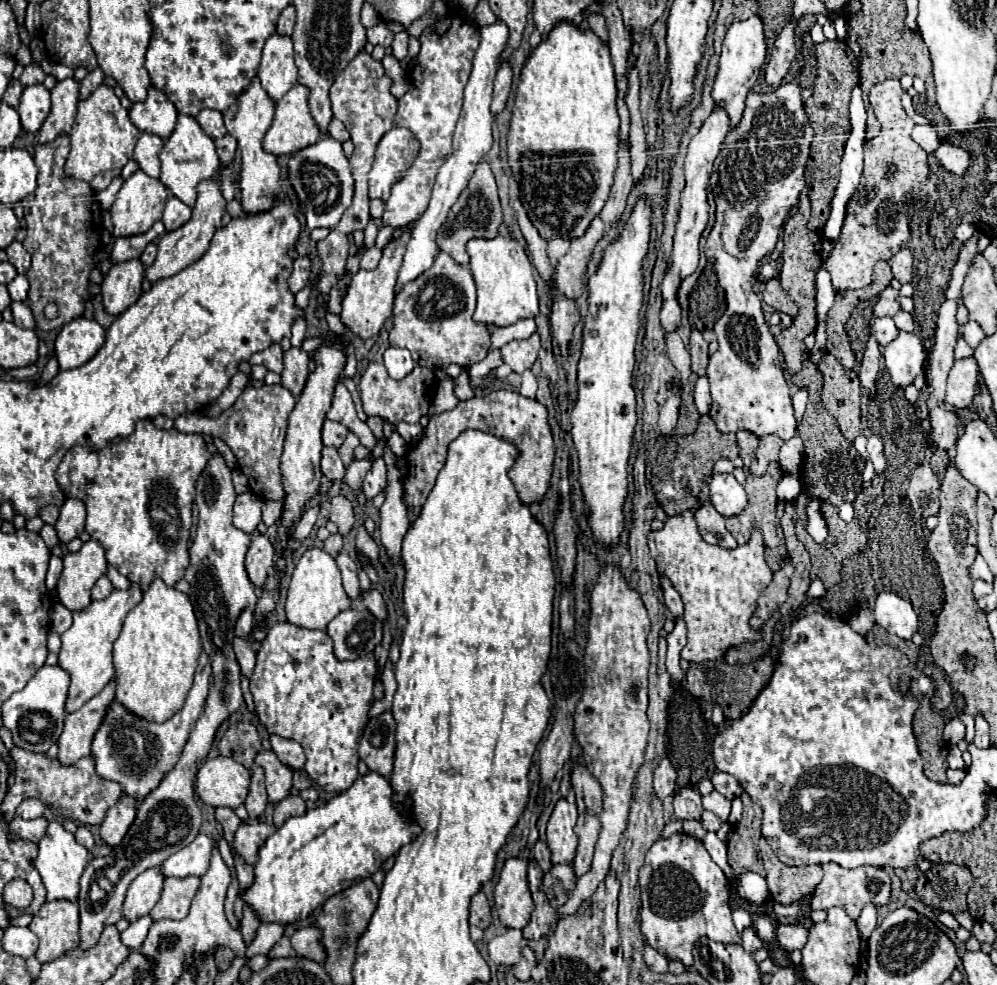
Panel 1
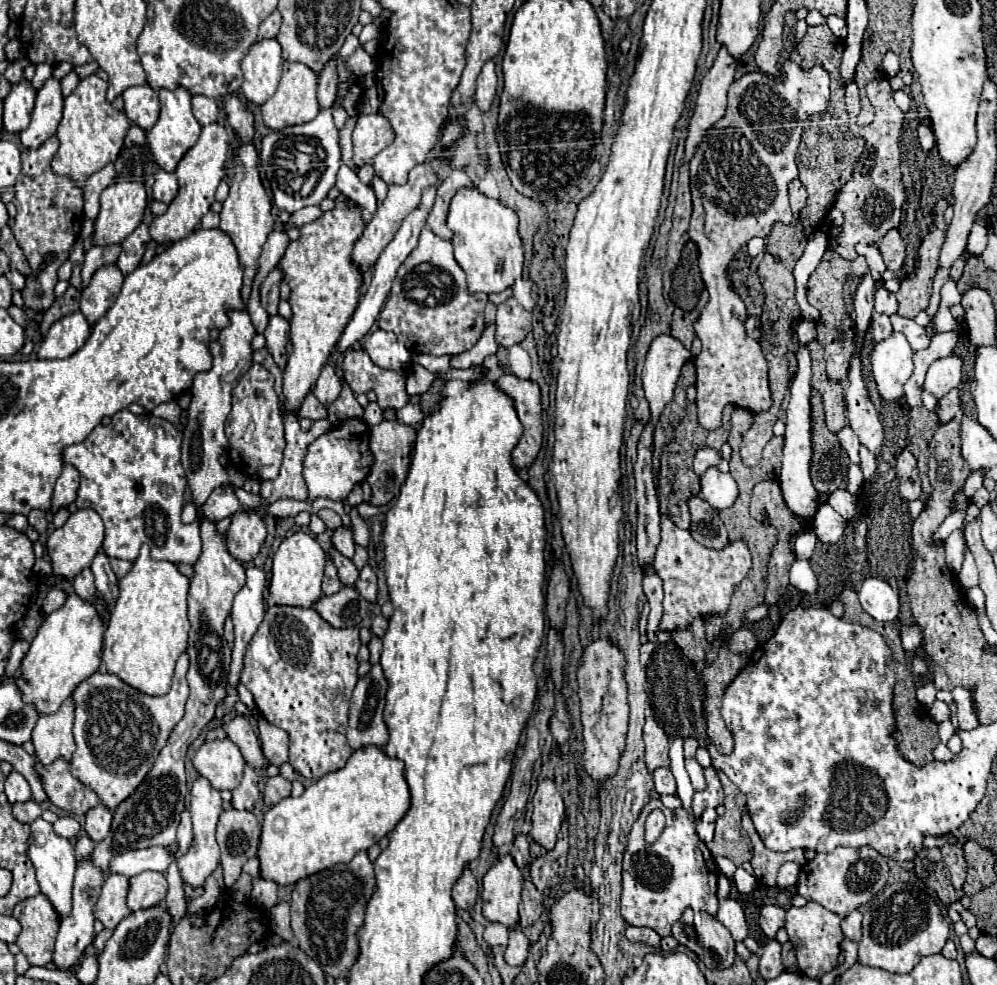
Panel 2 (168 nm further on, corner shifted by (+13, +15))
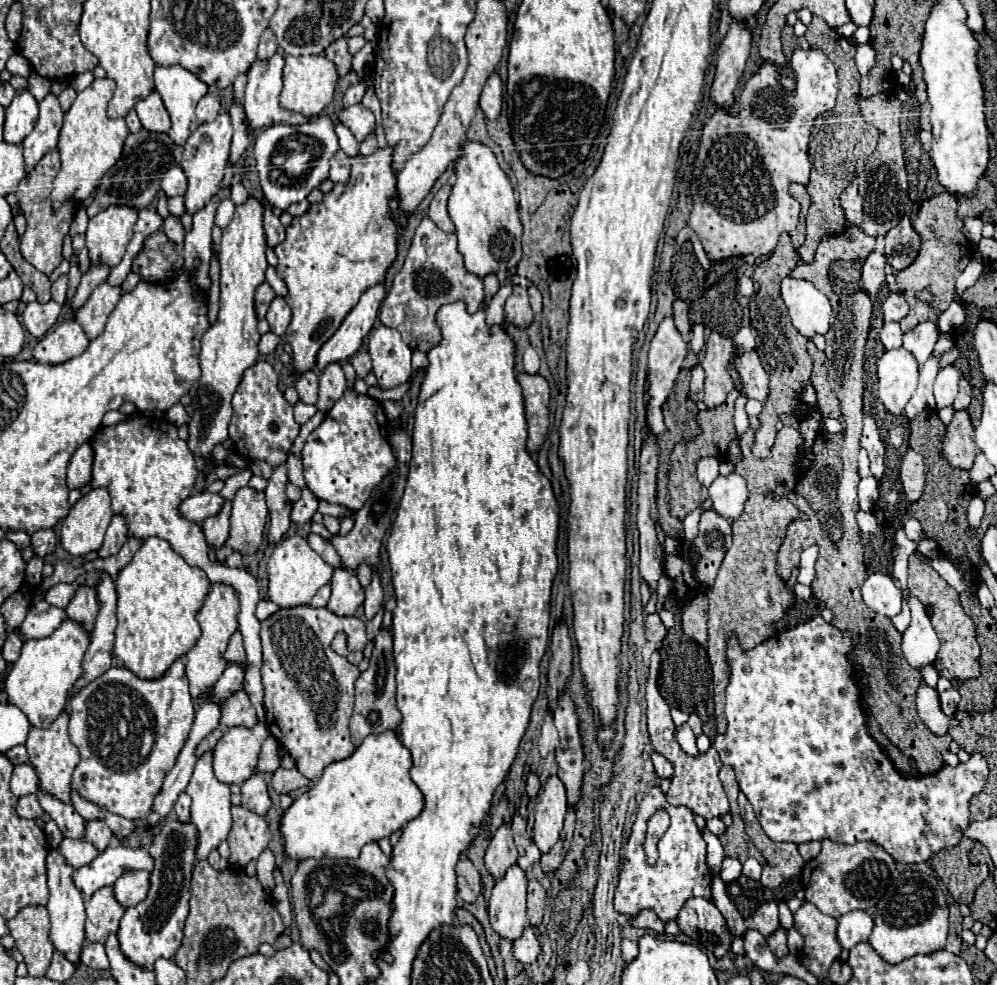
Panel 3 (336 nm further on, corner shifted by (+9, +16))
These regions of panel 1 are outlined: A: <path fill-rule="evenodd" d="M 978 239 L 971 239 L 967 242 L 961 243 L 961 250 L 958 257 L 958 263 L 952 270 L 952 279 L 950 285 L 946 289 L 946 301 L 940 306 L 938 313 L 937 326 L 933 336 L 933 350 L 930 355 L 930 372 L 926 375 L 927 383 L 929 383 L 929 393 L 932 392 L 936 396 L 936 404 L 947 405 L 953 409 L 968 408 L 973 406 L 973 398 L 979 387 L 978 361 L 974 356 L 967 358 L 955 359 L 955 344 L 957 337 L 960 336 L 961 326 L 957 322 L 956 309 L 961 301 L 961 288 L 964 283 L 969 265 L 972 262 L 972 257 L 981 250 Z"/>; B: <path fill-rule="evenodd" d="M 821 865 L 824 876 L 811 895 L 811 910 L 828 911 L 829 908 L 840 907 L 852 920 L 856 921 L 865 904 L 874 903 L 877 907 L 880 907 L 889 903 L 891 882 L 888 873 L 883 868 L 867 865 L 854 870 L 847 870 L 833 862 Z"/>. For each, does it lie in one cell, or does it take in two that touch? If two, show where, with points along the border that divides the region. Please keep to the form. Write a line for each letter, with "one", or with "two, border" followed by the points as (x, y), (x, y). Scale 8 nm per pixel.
A: two, border (955, 359), (946, 378), (944, 403)
B: one

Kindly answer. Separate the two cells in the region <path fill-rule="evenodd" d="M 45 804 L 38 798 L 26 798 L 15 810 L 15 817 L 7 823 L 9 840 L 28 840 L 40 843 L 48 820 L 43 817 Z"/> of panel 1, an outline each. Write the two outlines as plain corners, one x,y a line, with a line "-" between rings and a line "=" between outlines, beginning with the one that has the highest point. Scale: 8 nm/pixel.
26,798
18,805
15,810
15,816
20,816
24,820
40,818
45,812
45,804
38,798
=
15,816
12,821
7,823
9,840
16,841
20,839
40,843
48,823
48,820
43,816
32,820
24,820
20,816

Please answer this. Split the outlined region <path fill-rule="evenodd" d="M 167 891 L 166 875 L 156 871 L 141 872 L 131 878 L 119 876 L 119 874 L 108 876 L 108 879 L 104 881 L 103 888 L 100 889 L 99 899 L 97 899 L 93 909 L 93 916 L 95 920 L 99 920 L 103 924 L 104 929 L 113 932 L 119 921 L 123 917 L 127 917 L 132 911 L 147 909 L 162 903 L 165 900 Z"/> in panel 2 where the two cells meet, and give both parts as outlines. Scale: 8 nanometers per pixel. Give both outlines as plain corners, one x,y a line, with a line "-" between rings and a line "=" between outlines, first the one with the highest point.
145,871
131,877
128,882
127,907
131,911
147,909
165,900
168,883
165,874
=
108,876
100,889
99,899
95,903
93,916
99,920
104,929
112,931
123,917
127,917
131,910
127,907
128,882
130,877

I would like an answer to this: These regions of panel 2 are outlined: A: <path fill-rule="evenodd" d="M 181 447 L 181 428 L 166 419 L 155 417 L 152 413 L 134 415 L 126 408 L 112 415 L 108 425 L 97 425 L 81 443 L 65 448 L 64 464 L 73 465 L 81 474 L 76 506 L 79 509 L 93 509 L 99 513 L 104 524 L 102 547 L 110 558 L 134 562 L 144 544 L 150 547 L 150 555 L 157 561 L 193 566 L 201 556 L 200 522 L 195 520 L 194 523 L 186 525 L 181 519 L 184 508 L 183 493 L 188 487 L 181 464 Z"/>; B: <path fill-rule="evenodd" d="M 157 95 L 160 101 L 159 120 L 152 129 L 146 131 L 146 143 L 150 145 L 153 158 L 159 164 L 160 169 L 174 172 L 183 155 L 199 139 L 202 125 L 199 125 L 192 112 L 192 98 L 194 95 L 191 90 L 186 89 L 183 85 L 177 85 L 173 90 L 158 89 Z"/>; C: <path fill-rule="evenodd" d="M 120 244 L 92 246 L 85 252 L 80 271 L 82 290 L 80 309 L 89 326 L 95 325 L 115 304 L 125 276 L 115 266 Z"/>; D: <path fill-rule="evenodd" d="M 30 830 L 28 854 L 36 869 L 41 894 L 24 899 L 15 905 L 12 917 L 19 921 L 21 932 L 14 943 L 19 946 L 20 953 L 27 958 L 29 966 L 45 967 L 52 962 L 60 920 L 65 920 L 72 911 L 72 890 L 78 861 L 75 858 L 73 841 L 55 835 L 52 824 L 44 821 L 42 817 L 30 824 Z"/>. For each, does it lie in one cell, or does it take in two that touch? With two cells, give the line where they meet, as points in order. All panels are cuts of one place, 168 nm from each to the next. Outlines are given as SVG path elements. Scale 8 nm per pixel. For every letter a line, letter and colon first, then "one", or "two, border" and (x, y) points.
A: one
B: one
C: two, border (113, 264), (100, 267), (93, 274), (88, 284), (82, 288)
D: two, border (41, 894), (50, 903), (59, 920)

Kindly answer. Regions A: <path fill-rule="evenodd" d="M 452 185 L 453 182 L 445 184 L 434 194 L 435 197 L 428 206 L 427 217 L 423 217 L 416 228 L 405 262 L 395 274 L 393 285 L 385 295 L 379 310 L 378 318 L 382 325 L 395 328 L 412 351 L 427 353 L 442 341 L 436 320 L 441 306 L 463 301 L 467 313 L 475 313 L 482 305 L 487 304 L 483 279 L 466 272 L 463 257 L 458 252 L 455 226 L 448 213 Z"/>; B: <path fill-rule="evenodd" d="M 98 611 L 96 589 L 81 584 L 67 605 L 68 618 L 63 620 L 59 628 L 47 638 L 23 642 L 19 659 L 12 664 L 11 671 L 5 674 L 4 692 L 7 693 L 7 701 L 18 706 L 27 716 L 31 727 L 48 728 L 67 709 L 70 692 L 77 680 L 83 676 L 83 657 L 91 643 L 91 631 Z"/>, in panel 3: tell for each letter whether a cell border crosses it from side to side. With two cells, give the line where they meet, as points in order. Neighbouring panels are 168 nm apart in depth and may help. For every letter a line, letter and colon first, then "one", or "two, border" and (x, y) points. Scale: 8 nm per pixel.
A: two, border (427, 217), (439, 228), (453, 233)
B: two, border (68, 618), (70, 617), (80, 622), (90, 631)

